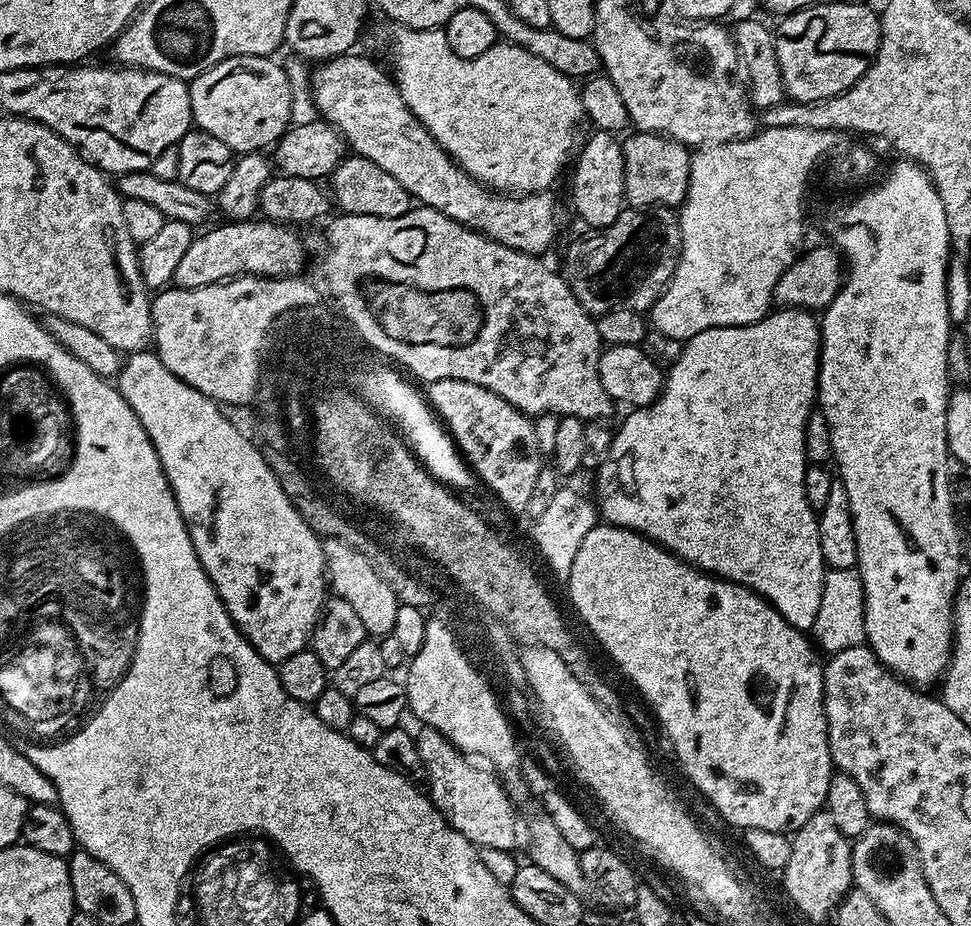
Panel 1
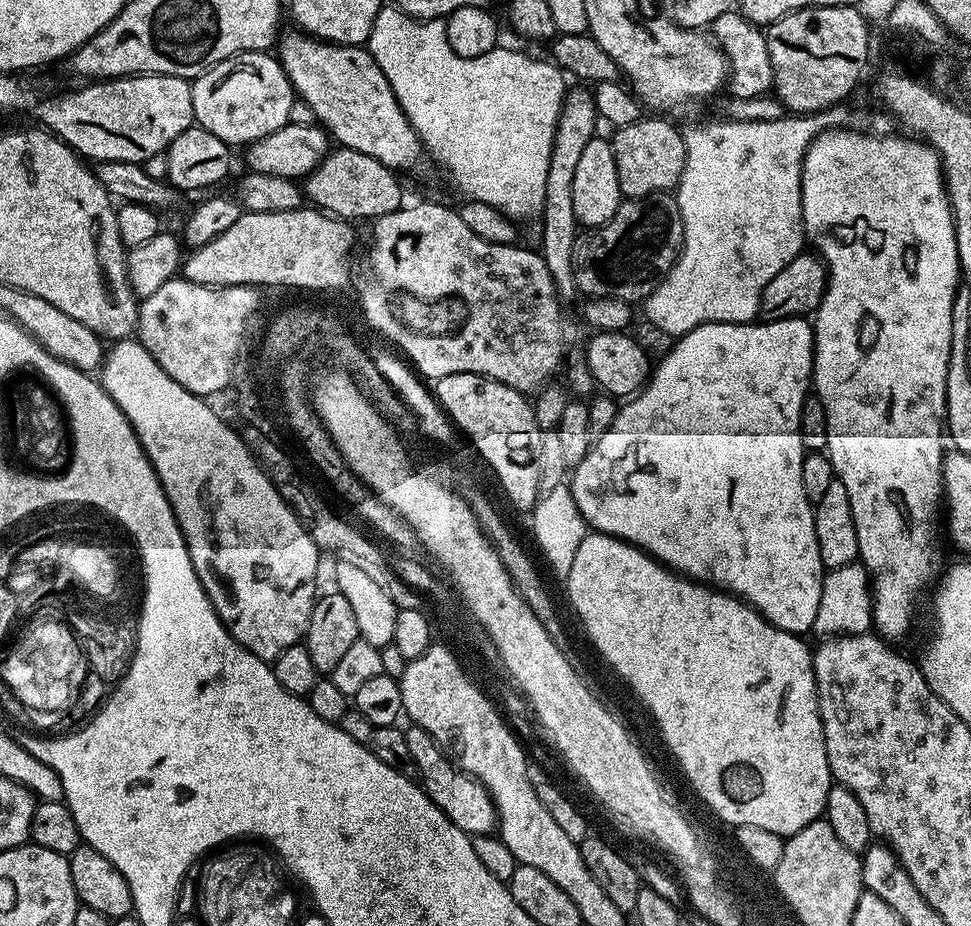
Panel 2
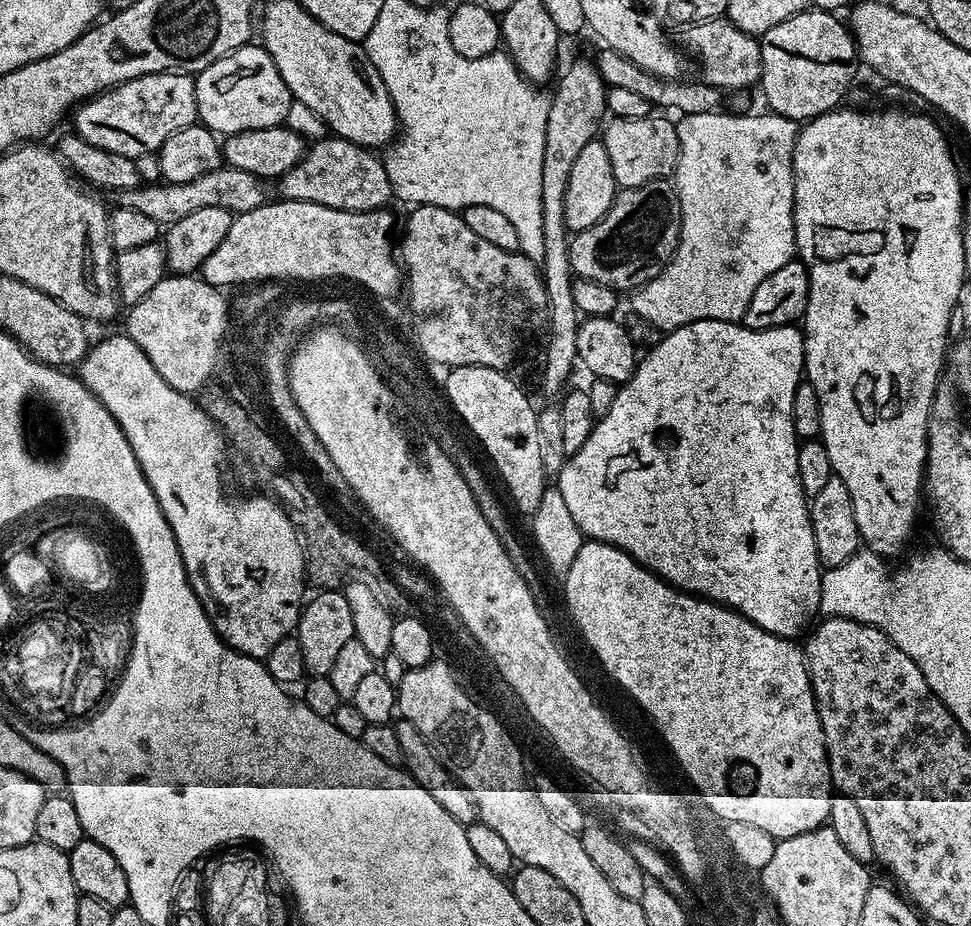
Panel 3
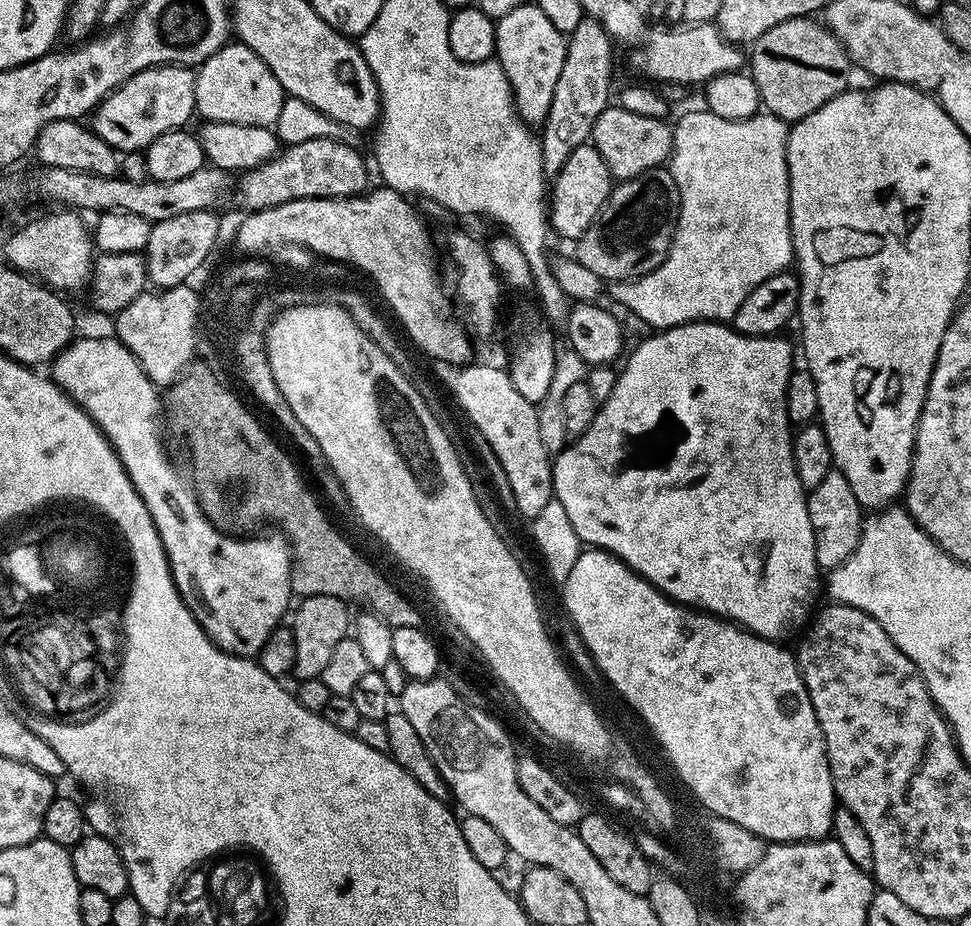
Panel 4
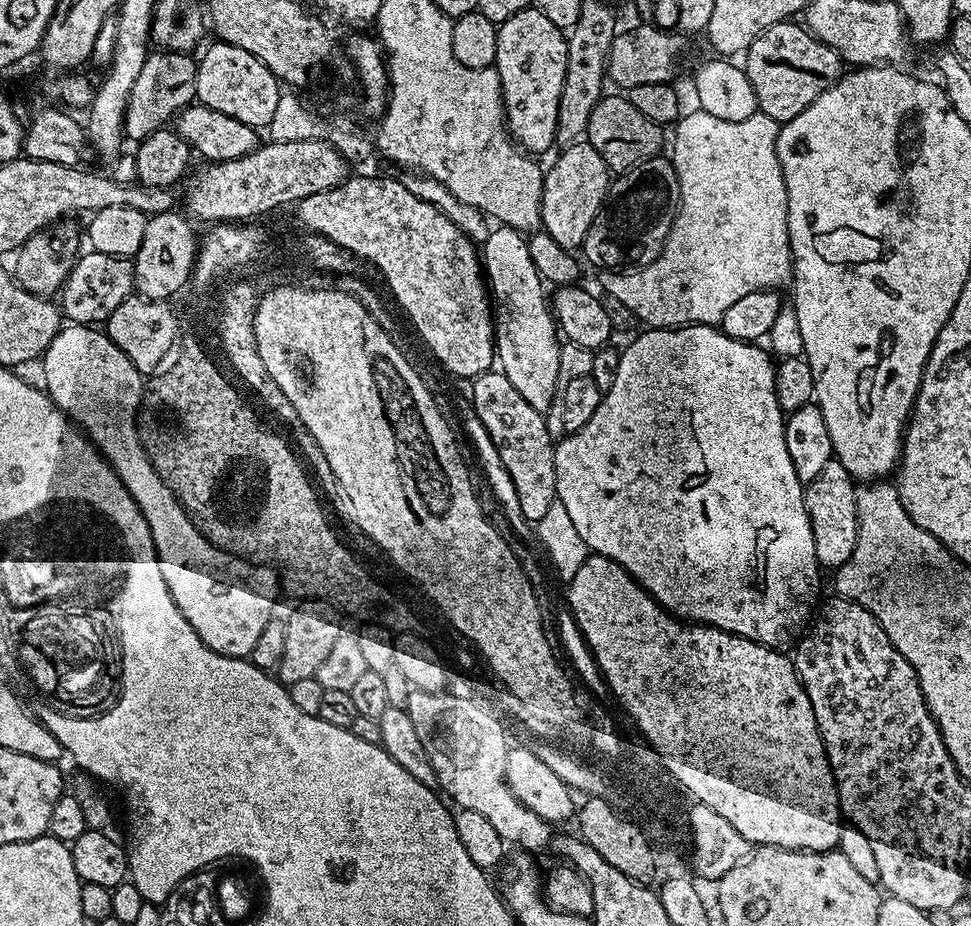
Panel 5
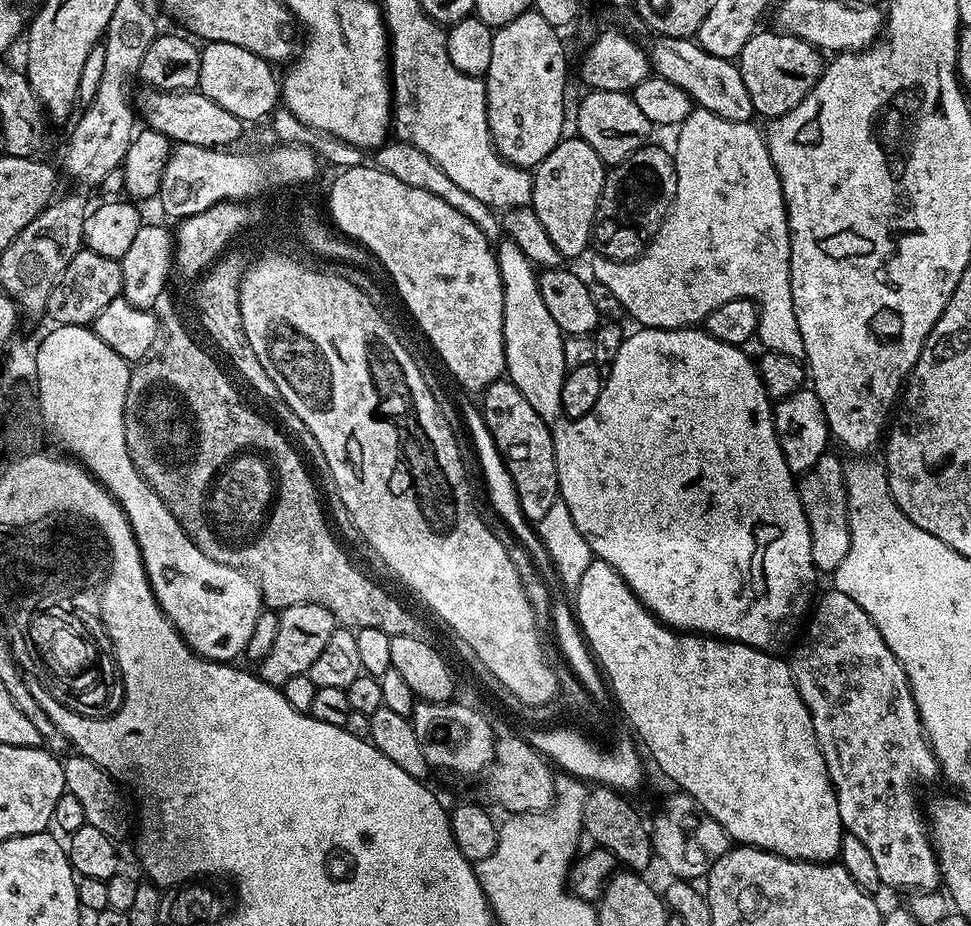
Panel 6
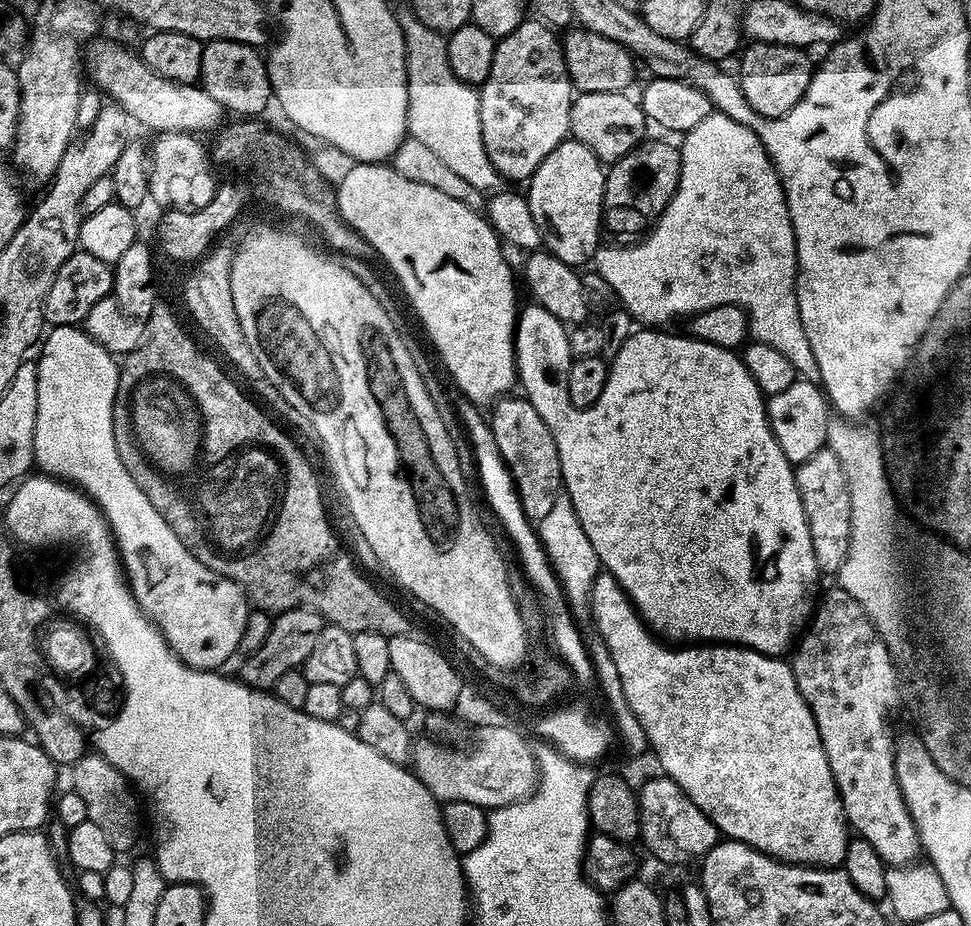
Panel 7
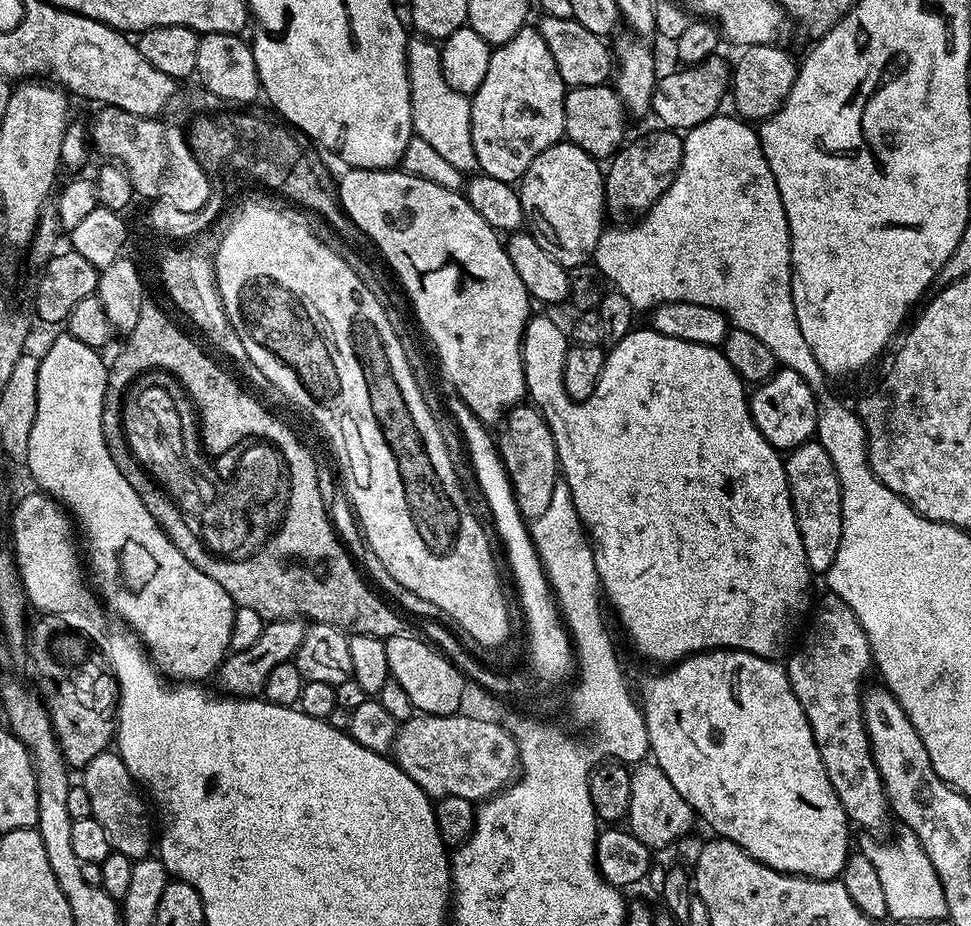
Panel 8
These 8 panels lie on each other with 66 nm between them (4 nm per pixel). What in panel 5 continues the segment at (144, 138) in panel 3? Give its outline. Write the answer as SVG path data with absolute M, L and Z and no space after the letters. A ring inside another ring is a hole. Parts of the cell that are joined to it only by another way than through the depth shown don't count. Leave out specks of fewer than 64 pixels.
M167 50L149 51L146 66L134 82L128 108L124 112L124 134L129 141L139 142L151 132L165 127L182 108L196 100L196 65L195 59L186 52Z

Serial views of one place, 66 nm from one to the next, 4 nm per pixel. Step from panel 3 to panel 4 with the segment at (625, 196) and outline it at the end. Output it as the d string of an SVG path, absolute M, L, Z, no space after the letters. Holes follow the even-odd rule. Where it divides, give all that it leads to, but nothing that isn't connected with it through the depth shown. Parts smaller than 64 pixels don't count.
M667 167L652 168L649 172L643 172L629 180L619 181L613 187L602 210L594 218L594 222L580 235L579 240L575 241L575 258L582 262L582 266L586 266L586 270L598 274L601 282L636 280L640 276L650 274L655 268L662 266L670 250L679 213L680 191Z

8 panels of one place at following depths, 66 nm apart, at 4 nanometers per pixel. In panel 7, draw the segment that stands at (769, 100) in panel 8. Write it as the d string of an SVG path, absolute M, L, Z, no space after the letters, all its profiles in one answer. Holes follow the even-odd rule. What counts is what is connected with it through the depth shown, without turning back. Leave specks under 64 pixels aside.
M752 42L739 53L740 74L738 81L746 102L758 115L773 120L786 114L806 94L814 71L814 60L803 48L782 46L781 44L761 44ZM745 51L745 52L744 52ZM744 52L744 53L743 53Z

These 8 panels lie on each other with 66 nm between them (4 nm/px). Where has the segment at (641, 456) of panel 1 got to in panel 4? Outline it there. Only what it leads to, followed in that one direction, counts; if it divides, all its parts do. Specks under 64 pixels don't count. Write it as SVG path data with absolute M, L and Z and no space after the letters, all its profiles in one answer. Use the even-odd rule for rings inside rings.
M724 322L680 324L676 328L665 328L643 337L637 343L640 345L632 353L627 353L628 361L626 356L624 369L621 367L616 377L614 391L604 404L597 407L594 422L590 422L590 430L571 441L552 460L554 498L562 502L570 517L570 526L574 526L574 534L578 534L581 545L599 548L602 552L618 557L677 604L701 612L711 612L723 620L731 620L755 636L761 636L763 640L777 642L788 642L792 635L795 637L809 623L817 607L816 595L822 592L822 570L816 565L808 498L794 470L794 428L788 423L786 410L786 390L794 371L794 363L792 344L784 338L780 334L743 336Z

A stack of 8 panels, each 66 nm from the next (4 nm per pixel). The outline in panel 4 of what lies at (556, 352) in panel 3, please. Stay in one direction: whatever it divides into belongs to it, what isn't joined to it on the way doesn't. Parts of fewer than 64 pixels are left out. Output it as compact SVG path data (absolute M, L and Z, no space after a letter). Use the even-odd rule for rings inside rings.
M586 16L582 22L569 33L567 56L562 64L562 71L558 76L554 88L553 101L550 102L550 111L540 130L540 153L542 154L543 172L545 177L555 178L570 154L578 146L591 139L594 122L605 108L609 107L610 86L612 84L612 47L614 42L605 28L594 18Z

